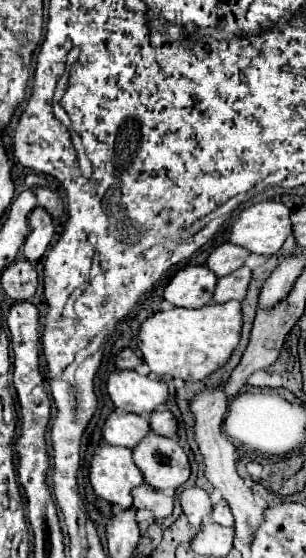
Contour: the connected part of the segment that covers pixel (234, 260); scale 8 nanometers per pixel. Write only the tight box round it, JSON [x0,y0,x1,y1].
[206,242,248,278]

